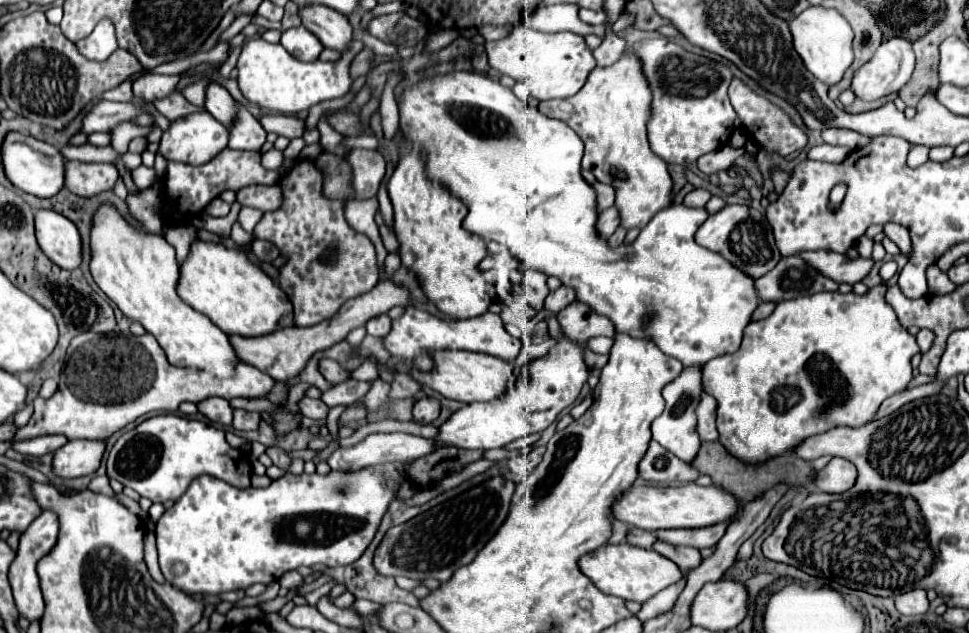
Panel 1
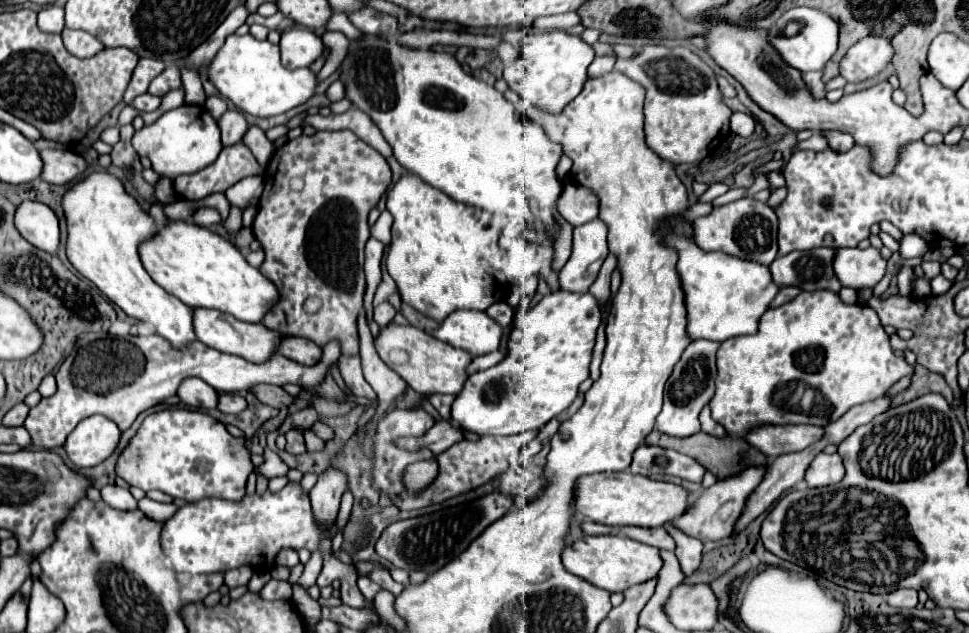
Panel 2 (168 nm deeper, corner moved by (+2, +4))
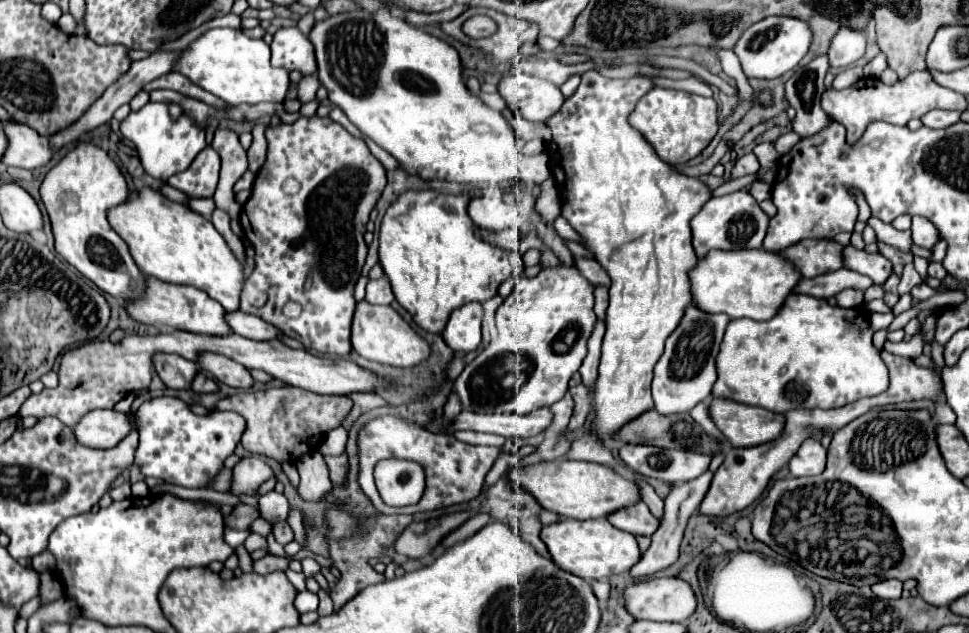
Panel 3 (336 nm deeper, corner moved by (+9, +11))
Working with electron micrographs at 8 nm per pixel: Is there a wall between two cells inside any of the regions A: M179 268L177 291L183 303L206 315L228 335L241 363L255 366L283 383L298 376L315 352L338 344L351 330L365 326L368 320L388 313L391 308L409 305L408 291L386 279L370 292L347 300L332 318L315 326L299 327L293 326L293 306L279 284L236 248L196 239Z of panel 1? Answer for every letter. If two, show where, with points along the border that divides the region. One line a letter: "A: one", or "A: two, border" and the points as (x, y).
A: two, border (292, 326), (283, 326), (268, 334), (253, 335), (251, 337), (237, 334), (228, 335)

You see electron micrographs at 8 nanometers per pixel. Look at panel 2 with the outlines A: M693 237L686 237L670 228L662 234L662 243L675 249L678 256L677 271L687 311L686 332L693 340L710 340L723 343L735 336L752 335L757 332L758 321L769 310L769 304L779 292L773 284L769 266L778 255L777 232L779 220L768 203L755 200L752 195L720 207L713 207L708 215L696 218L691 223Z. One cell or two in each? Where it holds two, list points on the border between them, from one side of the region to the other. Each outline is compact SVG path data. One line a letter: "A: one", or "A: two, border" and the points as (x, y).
A: two, border (692, 238), (703, 249), (721, 250), (730, 255), (748, 259), (768, 267)

